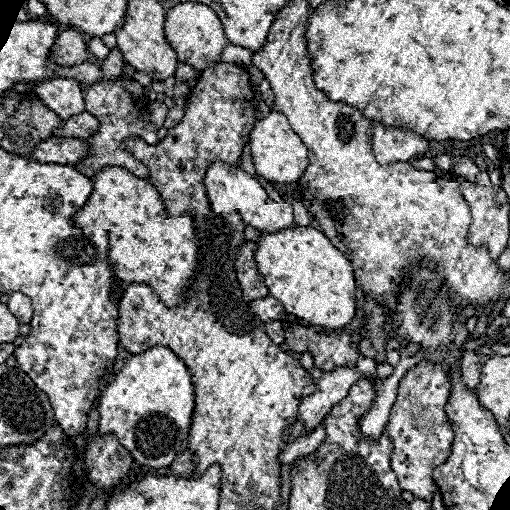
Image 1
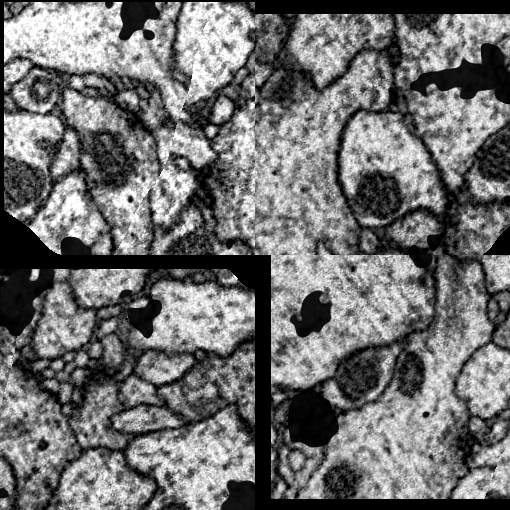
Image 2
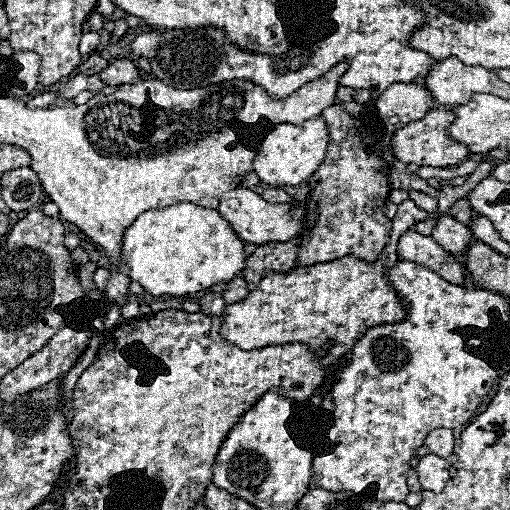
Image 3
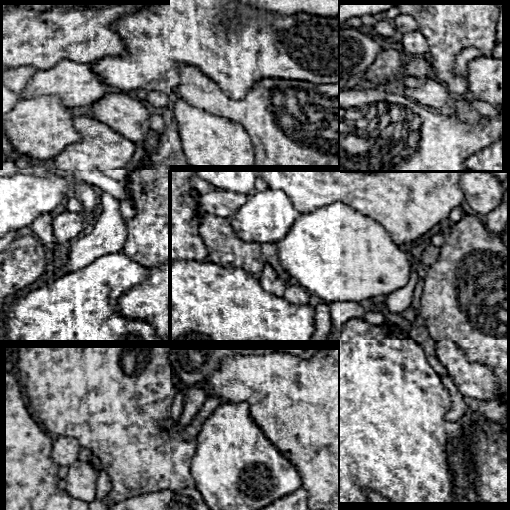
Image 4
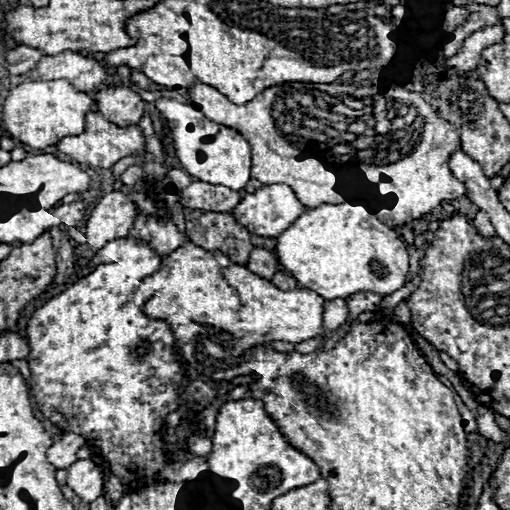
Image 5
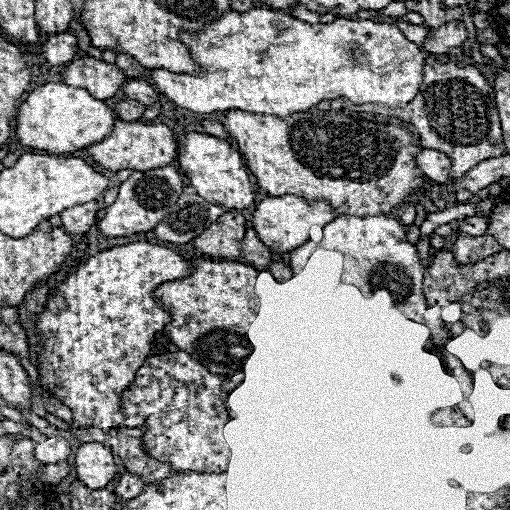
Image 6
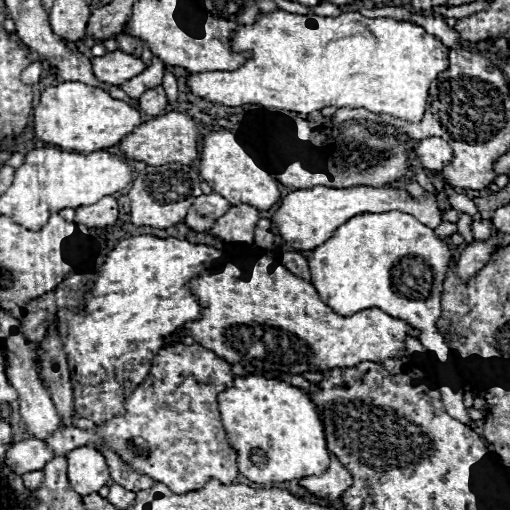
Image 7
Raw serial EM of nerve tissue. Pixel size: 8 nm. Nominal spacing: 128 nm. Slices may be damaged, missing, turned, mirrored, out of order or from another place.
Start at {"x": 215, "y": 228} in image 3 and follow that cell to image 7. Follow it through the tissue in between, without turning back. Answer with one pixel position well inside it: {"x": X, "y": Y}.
{"x": 390, "y": 261}

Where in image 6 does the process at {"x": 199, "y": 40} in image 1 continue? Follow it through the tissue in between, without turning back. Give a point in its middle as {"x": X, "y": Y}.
{"x": 130, "y": 110}

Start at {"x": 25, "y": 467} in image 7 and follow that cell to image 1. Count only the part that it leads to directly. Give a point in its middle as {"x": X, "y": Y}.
{"x": 20, "y": 306}

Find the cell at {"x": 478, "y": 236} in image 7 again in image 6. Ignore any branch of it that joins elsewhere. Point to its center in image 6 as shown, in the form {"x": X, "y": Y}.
{"x": 475, "y": 226}

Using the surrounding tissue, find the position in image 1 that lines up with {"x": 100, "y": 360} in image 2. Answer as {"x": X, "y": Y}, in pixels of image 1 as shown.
{"x": 119, "y": 89}

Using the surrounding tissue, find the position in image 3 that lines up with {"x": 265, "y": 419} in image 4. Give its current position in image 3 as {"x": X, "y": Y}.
{"x": 241, "y": 410}

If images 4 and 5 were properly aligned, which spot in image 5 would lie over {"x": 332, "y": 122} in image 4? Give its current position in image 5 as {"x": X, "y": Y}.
{"x": 327, "y": 122}

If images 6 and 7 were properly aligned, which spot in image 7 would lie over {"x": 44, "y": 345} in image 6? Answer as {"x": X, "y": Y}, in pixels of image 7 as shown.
{"x": 56, "y": 342}

